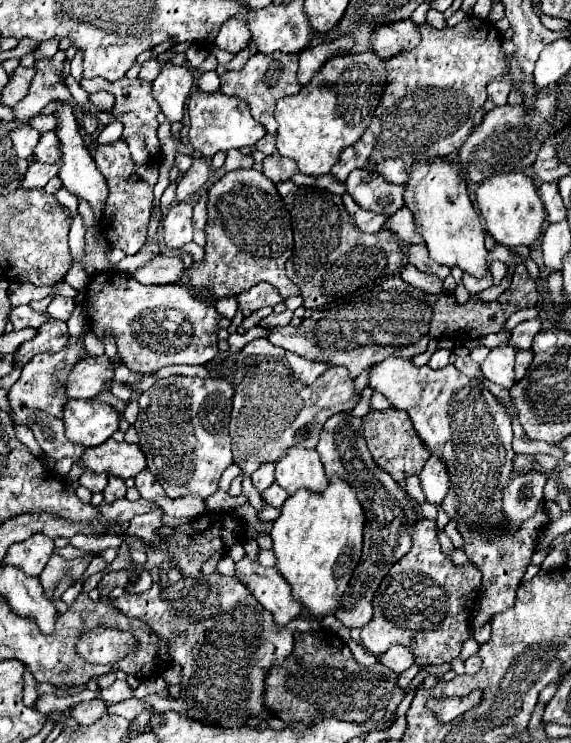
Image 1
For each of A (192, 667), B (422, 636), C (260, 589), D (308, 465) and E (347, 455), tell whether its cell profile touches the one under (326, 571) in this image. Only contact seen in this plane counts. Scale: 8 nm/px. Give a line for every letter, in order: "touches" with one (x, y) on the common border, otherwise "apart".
A: touches (312, 618)
B: apart
C: touches (289, 587)
D: touches (312, 491)
E: touches (362, 533)

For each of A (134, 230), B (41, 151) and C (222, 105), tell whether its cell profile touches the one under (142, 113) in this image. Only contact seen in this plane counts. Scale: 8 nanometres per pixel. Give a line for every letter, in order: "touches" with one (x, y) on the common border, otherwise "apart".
A: touches (131, 156)
B: apart
C: apart

